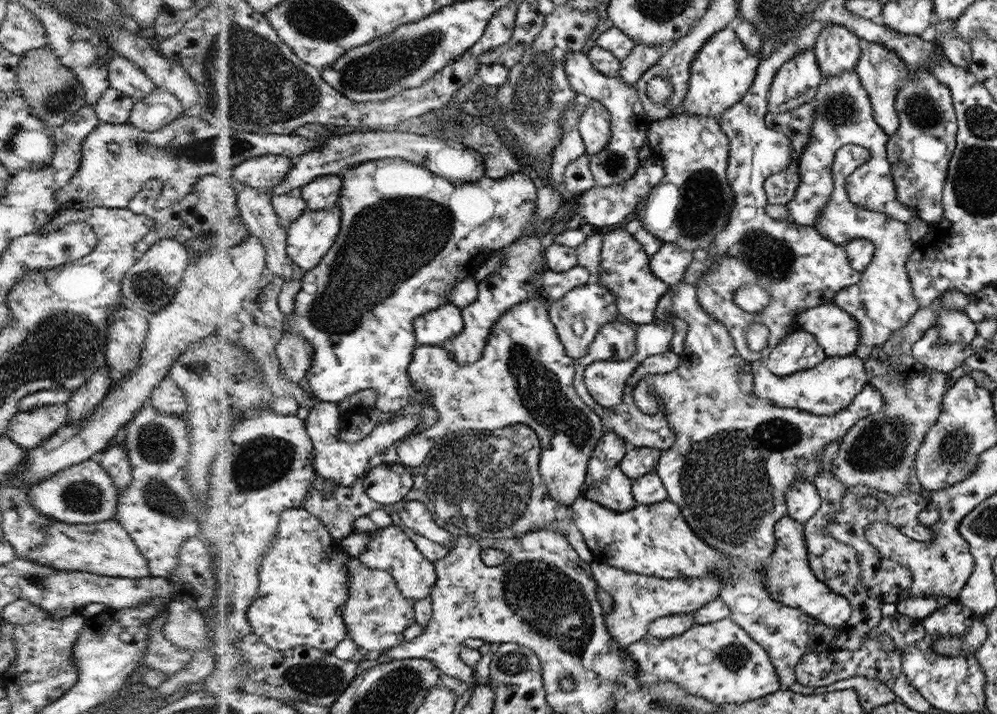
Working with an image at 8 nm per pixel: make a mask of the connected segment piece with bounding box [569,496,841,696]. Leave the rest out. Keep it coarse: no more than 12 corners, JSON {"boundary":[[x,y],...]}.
{"boundary":[[670,500],[569,508],[594,562],[660,579],[715,575],[780,689],[841,629],[770,597],[766,562],[704,541]]}

